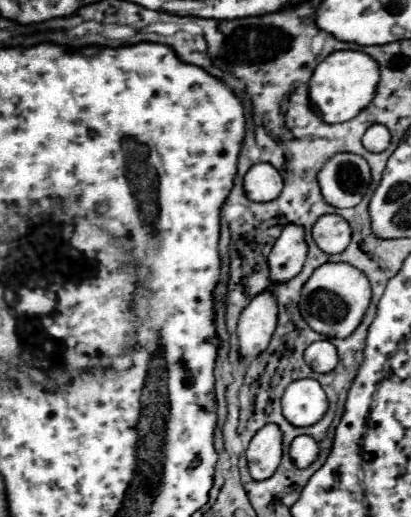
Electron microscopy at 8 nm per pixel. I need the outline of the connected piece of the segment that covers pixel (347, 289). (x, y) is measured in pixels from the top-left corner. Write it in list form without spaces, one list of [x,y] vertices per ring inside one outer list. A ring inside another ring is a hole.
[[[325,263],[317,267],[311,279],[307,279],[307,283],[303,285],[299,311],[313,331],[325,337],[349,337],[361,323],[363,313],[369,307],[369,301],[371,285],[359,269],[347,263]]]

